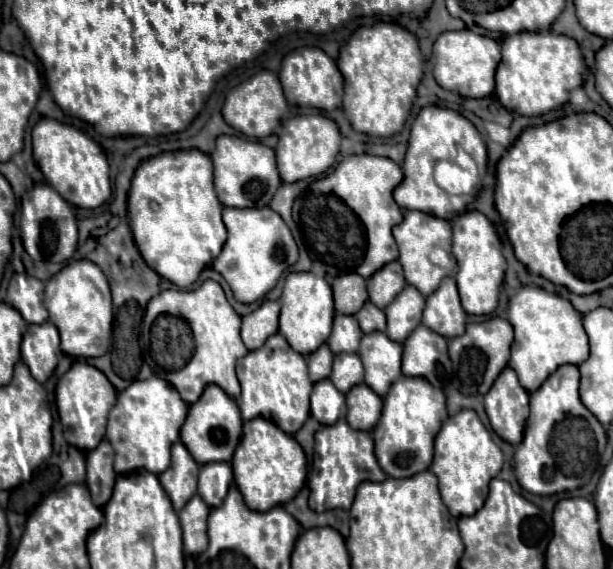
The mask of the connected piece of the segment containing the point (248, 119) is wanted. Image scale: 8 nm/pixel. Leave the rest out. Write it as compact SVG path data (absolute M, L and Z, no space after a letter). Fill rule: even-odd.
M263 70L227 94L225 106L223 106L223 118L229 126L233 126L235 130L239 130L251 138L265 138L275 132L285 110L287 110L287 102L281 92L279 78L273 72Z

